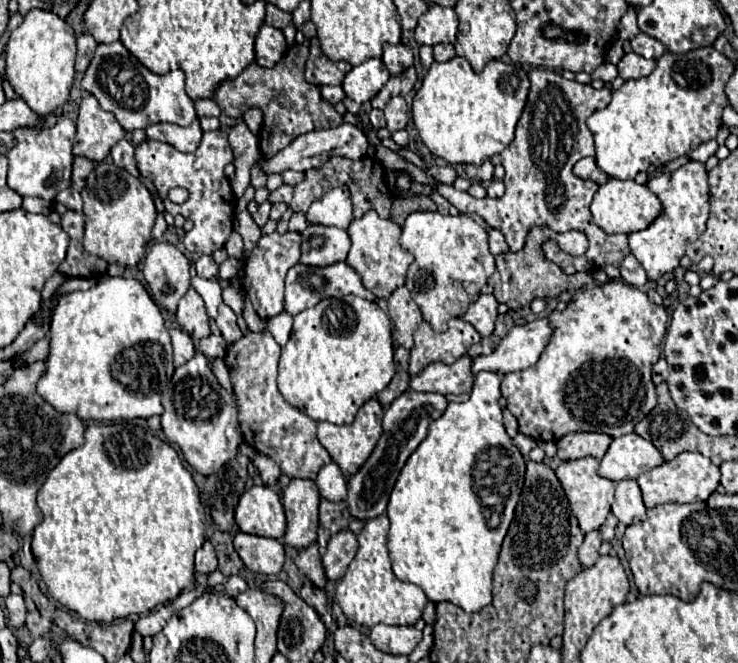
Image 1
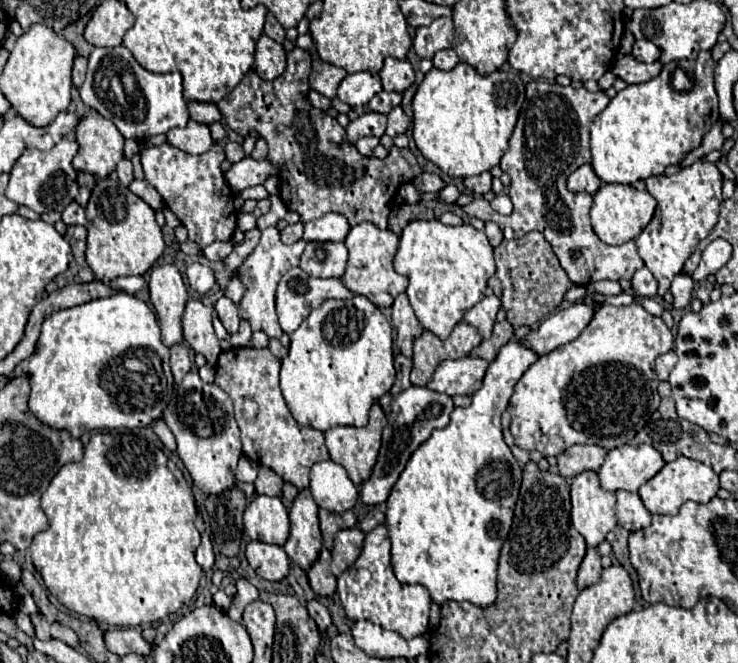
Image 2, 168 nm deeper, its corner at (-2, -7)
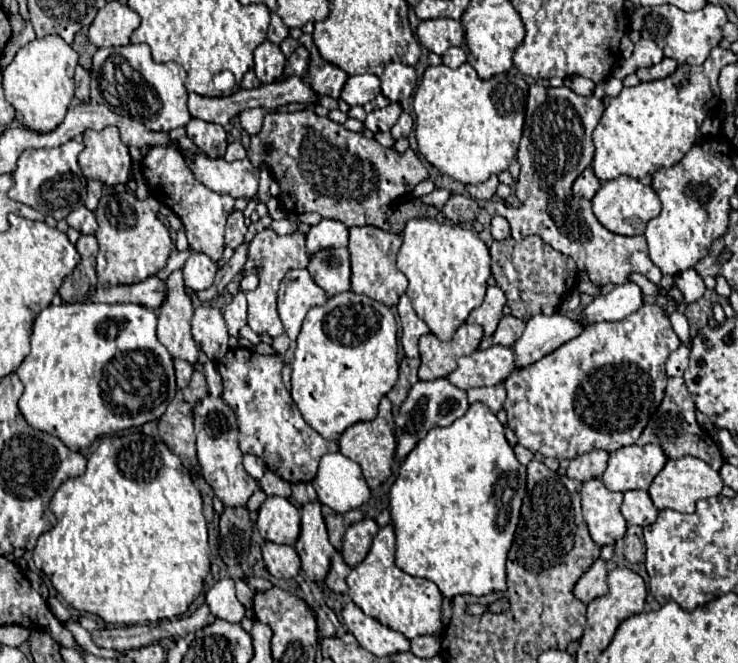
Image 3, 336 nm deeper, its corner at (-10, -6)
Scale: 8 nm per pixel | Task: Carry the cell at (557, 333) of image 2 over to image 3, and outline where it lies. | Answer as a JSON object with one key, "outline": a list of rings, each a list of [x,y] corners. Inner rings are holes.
{"outline":[[[637,283],[617,285],[609,295],[597,295],[583,311],[581,321],[593,325],[599,321],[619,321],[643,305],[643,291]]]}

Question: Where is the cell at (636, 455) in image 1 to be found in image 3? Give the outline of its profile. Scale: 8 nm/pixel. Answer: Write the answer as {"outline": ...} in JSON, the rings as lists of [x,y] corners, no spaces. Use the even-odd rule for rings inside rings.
{"outline":[[[629,445],[609,455],[609,465],[603,473],[603,483],[611,491],[647,491],[655,475],[663,469],[667,457],[659,445]]]}

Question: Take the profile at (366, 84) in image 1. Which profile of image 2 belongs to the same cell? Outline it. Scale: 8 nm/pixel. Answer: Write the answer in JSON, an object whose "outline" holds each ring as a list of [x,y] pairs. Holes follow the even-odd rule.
{"outline":[[[357,72],[357,74],[349,74],[337,90],[337,98],[345,104],[349,104],[351,108],[359,108],[359,106],[367,106],[369,100],[379,94],[381,88],[381,78],[377,72]]]}

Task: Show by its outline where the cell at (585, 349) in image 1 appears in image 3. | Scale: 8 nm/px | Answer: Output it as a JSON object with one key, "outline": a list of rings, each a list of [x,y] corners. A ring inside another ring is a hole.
{"outline":[[[645,303],[639,311],[621,321],[603,321],[587,327],[579,337],[567,341],[543,359],[513,371],[505,379],[505,413],[509,427],[515,431],[519,443],[531,453],[555,459],[575,459],[583,453],[603,449],[613,453],[621,447],[633,445],[645,429],[649,415],[663,401],[667,373],[665,361],[671,351],[681,345],[669,319],[659,305]]]}

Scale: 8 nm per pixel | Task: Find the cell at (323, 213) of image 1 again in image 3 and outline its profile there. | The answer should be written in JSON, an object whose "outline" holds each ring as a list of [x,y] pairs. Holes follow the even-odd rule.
{"outline":[[[323,219],[319,225],[311,227],[307,233],[307,255],[313,257],[321,249],[345,247],[347,245],[347,225],[333,219]]]}

